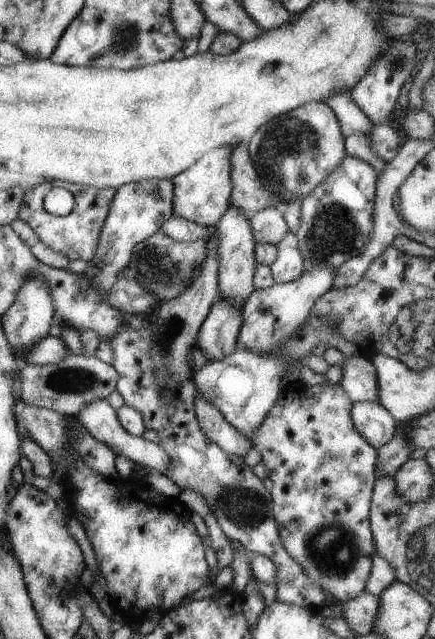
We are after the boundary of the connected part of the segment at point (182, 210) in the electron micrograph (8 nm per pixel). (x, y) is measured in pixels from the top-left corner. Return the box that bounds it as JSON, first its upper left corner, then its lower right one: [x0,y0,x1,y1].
[171,146,234,228]

